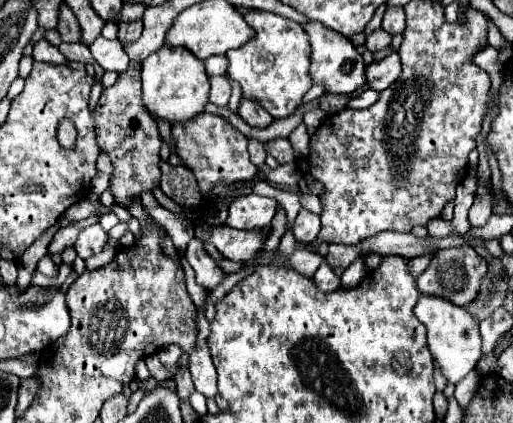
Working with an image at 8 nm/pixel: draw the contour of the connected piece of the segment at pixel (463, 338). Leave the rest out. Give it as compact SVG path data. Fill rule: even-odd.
M420 295L418 303L414 305L414 315L428 331L428 347L434 359L440 363L444 377L452 383L464 379L478 363L482 351L482 339L478 333L478 321L464 311L462 307L436 297L436 295Z

